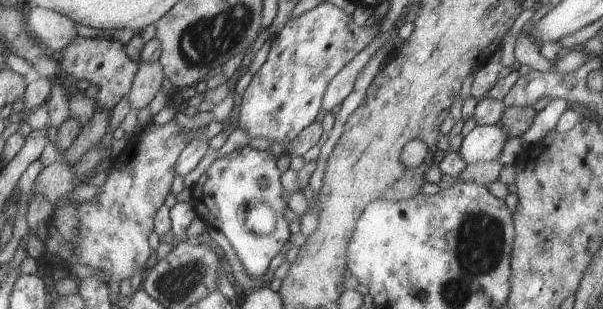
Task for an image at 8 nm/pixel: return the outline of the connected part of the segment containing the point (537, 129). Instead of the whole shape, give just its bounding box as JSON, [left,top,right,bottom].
[518,98,568,146]

